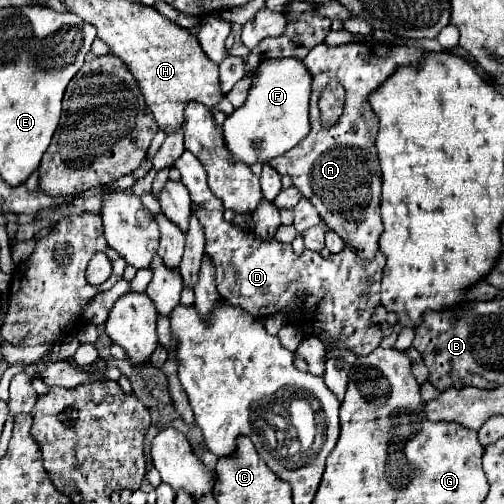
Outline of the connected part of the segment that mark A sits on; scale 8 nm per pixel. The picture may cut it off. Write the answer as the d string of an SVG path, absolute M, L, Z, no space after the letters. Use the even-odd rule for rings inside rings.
M361 42L343 44L343 46L327 46L319 44L313 48L303 64L313 78L311 102L309 102L309 134L283 156L271 158L269 166L273 166L281 176L291 176L293 186L317 208L323 222L335 230L347 246L351 246L363 260L373 260L379 252L377 240L383 234L381 222L381 166L377 158L375 138L379 130L379 120L369 106L369 96L387 80L395 70L403 66L417 68L425 58L427 50L419 46L397 46L397 44L377 44L367 46ZM329 80L341 80L347 98L343 116L327 130L321 124L317 100L323 86Z

